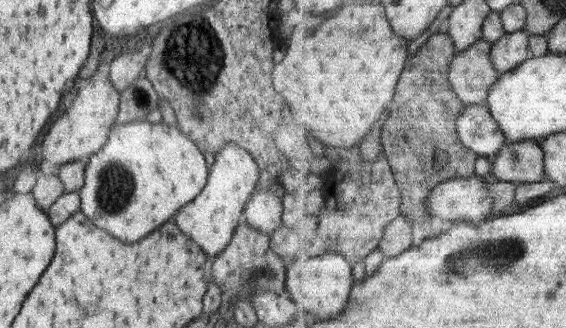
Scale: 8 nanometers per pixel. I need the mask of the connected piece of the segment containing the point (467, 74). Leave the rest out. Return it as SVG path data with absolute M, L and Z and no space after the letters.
M482 38L467 50L460 50L453 61L451 82L468 105L488 103L492 86L503 76L493 60L494 46L495 42Z

